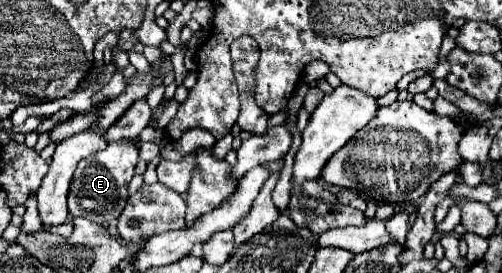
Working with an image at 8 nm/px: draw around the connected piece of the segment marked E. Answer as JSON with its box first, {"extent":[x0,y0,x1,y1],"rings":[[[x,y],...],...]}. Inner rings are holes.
{"extent":[68,139,138,225],"rings":[[[138,139],[114,141],[90,159],[82,159],[82,163],[78,163],[68,195],[68,209],[74,217],[88,217],[98,225],[110,223],[112,219],[120,217],[128,199],[128,183],[134,177],[134,169],[138,163],[138,147]]]}

